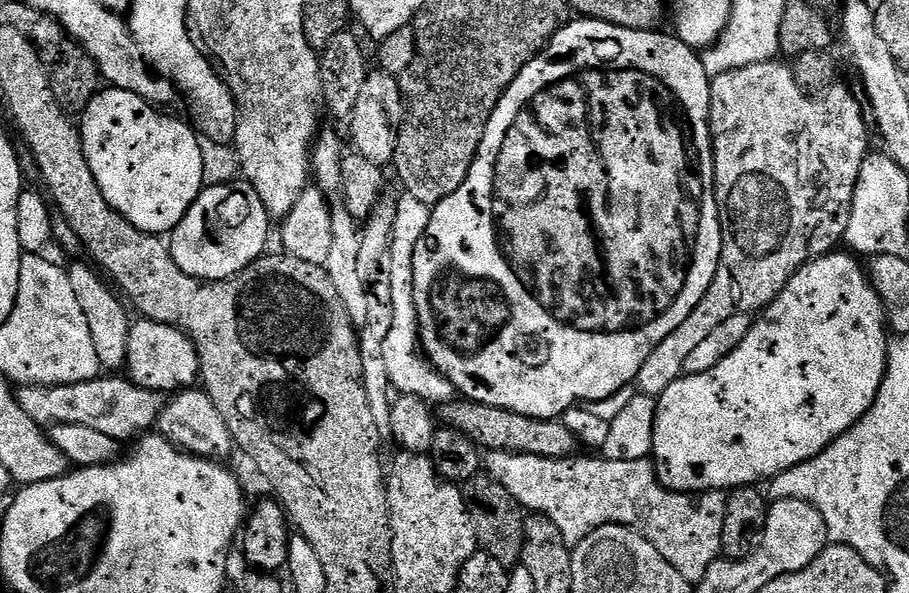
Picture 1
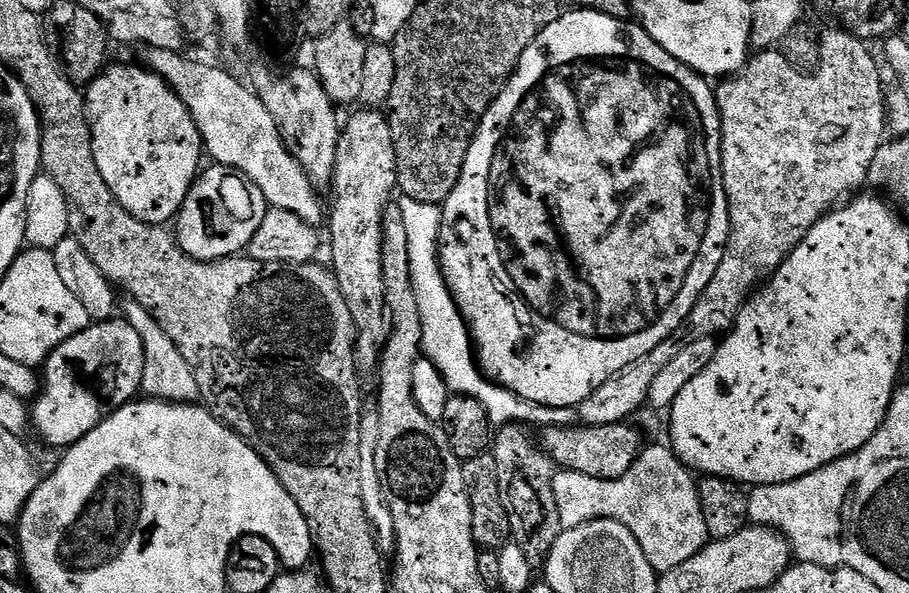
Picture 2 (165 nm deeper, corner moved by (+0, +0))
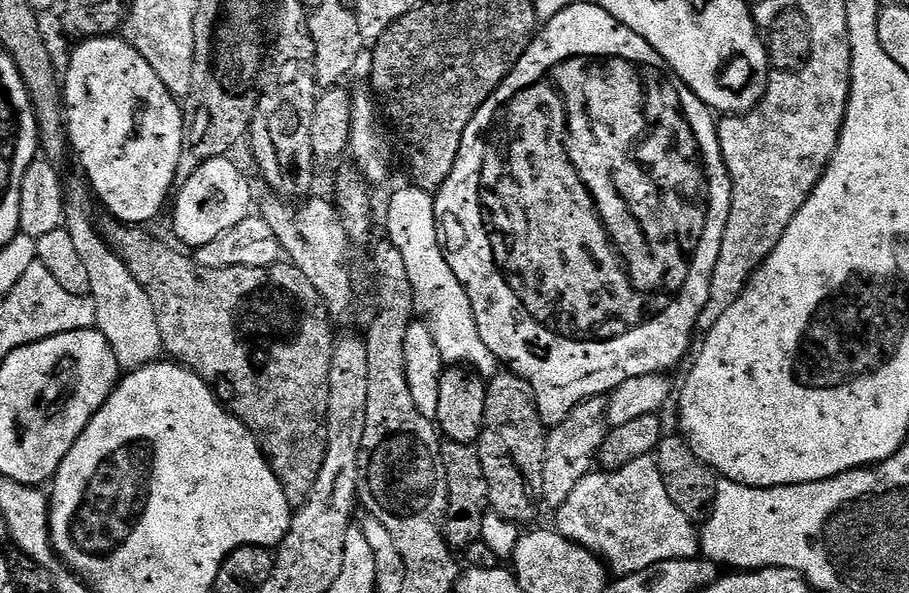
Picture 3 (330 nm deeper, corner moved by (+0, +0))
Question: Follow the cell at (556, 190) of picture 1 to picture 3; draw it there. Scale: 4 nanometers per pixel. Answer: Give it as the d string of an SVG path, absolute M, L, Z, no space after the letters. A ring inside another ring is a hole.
M577 2L550 18L537 31L512 73L494 94L490 94L490 98L486 98L478 114L474 114L470 126L466 126L454 170L450 170L450 178L446 178L434 199L436 218L442 225L444 257L470 298L482 342L490 346L501 365L530 382L536 392L540 421L546 426L555 426L584 400L611 394L630 378L649 376L654 372L667 373L667 368L683 362L692 344L692 331L697 331L700 311L710 294L710 278L714 274L714 262L718 262L718 250L722 250L722 238L730 218L732 180L724 165L718 120L712 109L704 105L682 78L678 78L676 71L660 57L654 46L650 46L650 42L646 42L646 38L618 22L595 2ZM592 183L600 188L607 184L616 187L612 196L612 233L604 229L592 201L592 192L584 185ZM643 268L652 272L652 280L636 280Z

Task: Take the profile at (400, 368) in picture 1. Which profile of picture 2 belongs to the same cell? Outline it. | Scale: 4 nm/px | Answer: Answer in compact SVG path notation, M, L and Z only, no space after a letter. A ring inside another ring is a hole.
M404 196L399 201L402 210L403 225L406 226L406 239L409 243L408 257L410 258L410 278L412 289L418 302L420 319L424 322L423 339L449 340L452 345L448 352L439 348L436 344L425 343L422 348L423 355L436 364L436 369L444 373L444 380L453 393L474 398L482 410L486 410L489 425L503 426L505 424L562 424L566 420L565 409L558 406L542 406L532 404L516 396L510 390L506 390L494 380L489 380L480 371L480 365L474 355L474 345L464 318L456 308L456 301L452 299L452 293L448 290L448 283L444 280L444 274L440 271L440 217L441 205L430 202L414 202L414 198Z

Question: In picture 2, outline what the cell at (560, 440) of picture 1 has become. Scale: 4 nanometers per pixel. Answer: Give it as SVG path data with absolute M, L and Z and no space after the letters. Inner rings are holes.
M628 422L606 426L577 423L576 428L568 427L567 423L549 424L538 436L539 447L557 469L565 472L577 472L586 478L617 480L626 474L626 470L630 470L630 466L634 466L642 451L641 433Z

